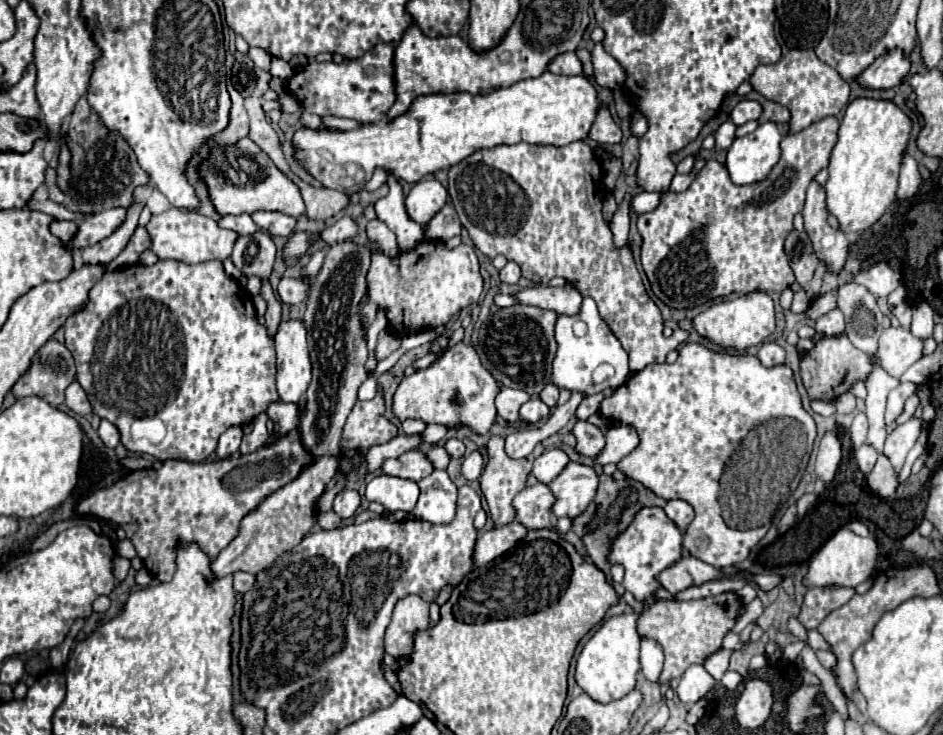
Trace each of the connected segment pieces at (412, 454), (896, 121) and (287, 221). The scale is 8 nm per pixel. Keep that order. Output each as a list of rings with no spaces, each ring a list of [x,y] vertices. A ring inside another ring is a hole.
[[[408,450],[408,452],[400,454],[398,458],[386,460],[382,464],[382,470],[390,476],[400,476],[400,478],[420,482],[422,478],[426,478],[434,472],[434,464],[430,462],[430,458],[424,452]]]
[[[856,98],[848,104],[844,120],[838,130],[838,142],[832,148],[830,156],[830,178],[826,182],[826,206],[830,214],[834,214],[840,222],[840,230],[862,232],[870,228],[894,202],[896,188],[898,188],[898,172],[902,166],[902,156],[906,152],[906,144],[912,134],[912,120],[890,100],[876,100],[876,98]]]
[[[254,212],[252,220],[262,232],[270,236],[290,236],[296,226],[296,220],[282,212]]]

